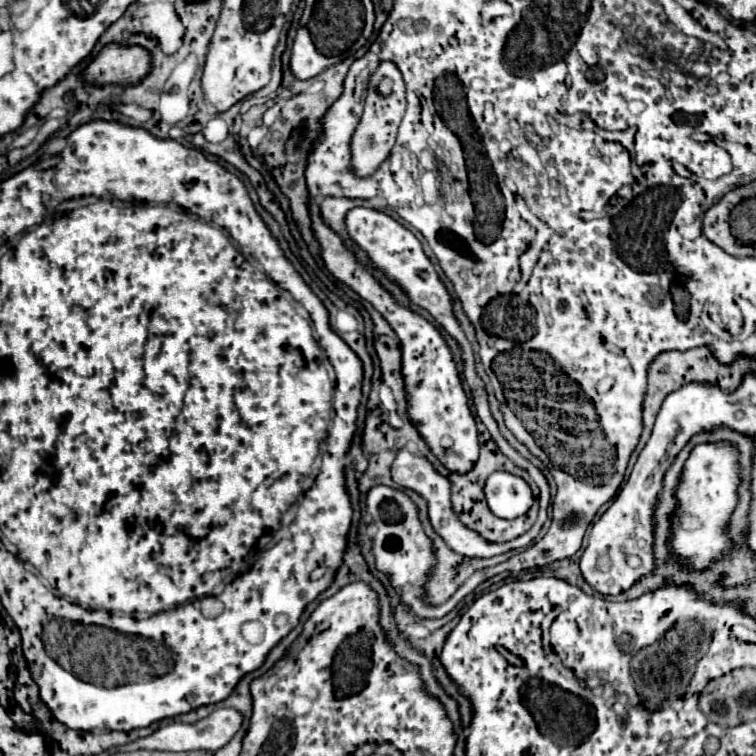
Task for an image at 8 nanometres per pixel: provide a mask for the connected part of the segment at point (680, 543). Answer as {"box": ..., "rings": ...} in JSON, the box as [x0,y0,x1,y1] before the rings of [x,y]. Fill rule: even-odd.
{"box":[671,444,739,568],"rings":[[[699,444],[697,448],[693,448],[689,460],[685,462],[685,468],[681,474],[681,484],[677,488],[679,508],[675,514],[677,516],[697,516],[703,526],[699,530],[683,530],[681,524],[675,522],[671,546],[673,546],[673,554],[677,558],[693,562],[695,568],[697,568],[697,562],[699,562],[699,568],[709,566],[717,556],[721,556],[729,548],[725,528],[727,528],[729,514],[733,512],[733,508],[737,504],[737,496],[735,496],[735,490],[739,486],[737,468],[739,468],[737,452],[735,452],[735,448],[731,448],[727,444]]]}

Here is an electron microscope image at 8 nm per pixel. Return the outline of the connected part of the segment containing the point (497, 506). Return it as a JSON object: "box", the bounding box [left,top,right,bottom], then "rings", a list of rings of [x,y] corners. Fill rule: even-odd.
{"box":[487,472,517,518],"rings":[[[503,472],[503,476],[489,476],[487,480],[487,502],[493,514],[499,518],[515,516],[515,482],[517,476]]]}

